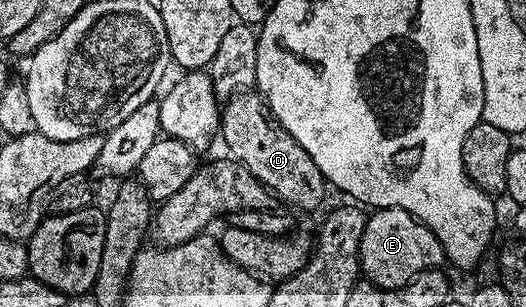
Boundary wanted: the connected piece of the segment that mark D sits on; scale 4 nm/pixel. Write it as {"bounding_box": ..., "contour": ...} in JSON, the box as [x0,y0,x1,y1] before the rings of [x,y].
{"bounding_box":[220,92,328,210],"contour":[[[257,92],[237,93],[221,107],[220,138],[226,141],[230,149],[229,157],[236,162],[242,162],[250,167],[270,191],[275,199],[287,202],[298,210],[314,210],[326,198],[328,183],[323,178],[320,168],[292,140],[292,136],[279,124],[270,113],[265,98]]]}

